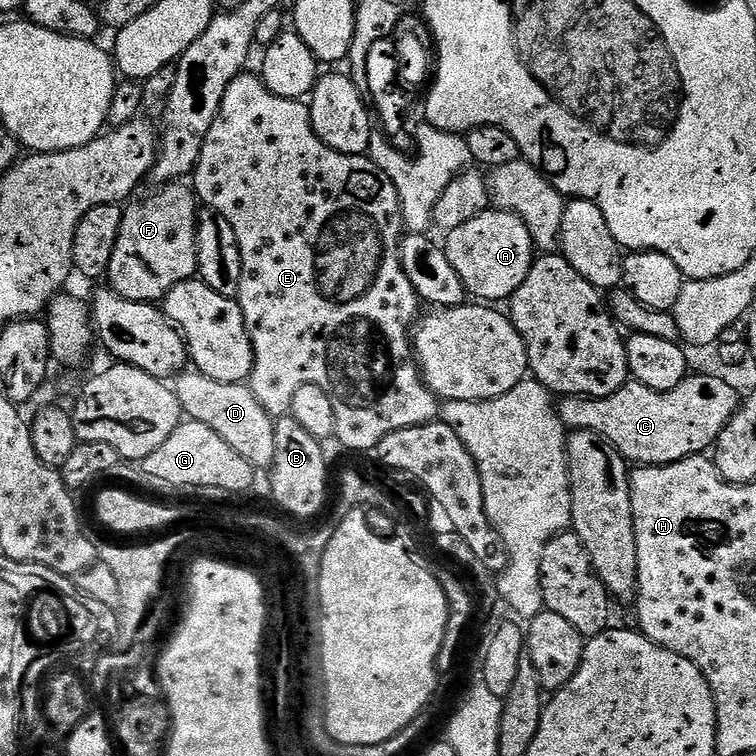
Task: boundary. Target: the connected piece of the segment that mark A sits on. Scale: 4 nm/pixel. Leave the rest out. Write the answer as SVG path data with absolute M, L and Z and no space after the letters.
M489 210L478 214L478 218L470 218L466 226L458 226L447 233L442 247L450 258L450 266L458 270L458 278L462 278L465 293L480 302L507 301L526 282L526 274L530 274L534 259L534 245L530 238L530 230L522 218L513 212Z

